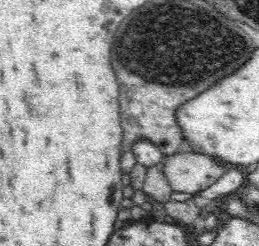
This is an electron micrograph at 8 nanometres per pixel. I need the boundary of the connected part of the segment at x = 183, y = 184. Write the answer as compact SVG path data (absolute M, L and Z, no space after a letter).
M181 150L176 154L165 156L162 167L164 176L168 179L172 190L188 192L192 196L214 183L226 170L226 165L220 160L206 154L192 152L192 150Z

